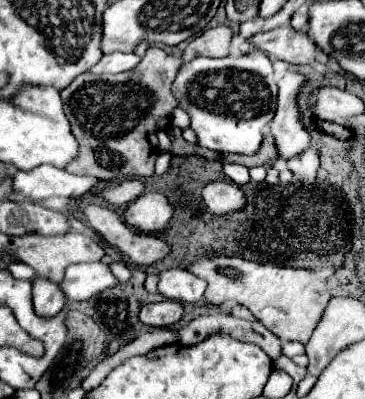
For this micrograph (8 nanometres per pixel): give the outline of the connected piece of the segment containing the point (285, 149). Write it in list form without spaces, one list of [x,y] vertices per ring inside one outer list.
[[[288,71],[278,83],[280,93],[276,103],[276,115],[270,123],[270,133],[274,137],[280,163],[286,163],[288,159],[300,155],[310,147],[310,135],[300,125],[296,107],[296,93],[302,83],[304,77],[294,71]]]

